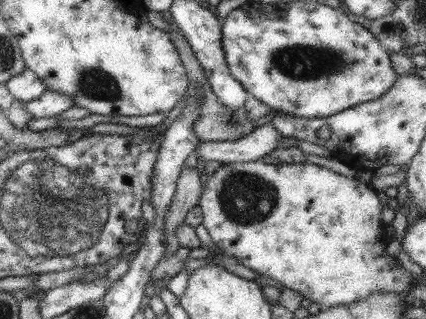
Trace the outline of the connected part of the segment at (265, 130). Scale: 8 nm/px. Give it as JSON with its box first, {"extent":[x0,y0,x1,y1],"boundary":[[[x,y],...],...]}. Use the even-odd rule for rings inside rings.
{"extent":[194,123,280,164],"boundary":[[[270,123],[254,128],[248,135],[225,142],[199,142],[194,148],[196,158],[206,164],[207,161],[217,161],[219,164],[253,163],[264,156],[269,156],[272,150],[280,148],[280,135]]]}

